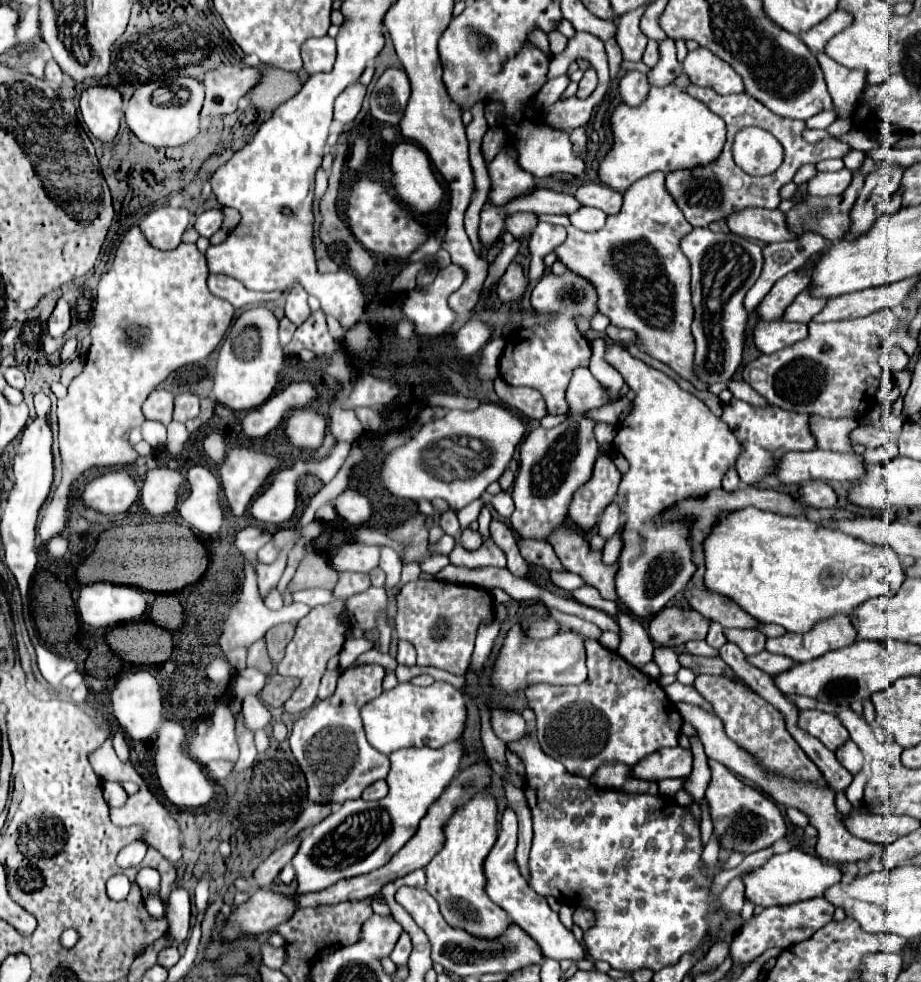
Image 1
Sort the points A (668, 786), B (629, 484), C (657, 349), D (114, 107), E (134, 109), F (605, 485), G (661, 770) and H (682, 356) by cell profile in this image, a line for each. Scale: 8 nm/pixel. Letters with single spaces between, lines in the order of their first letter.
A
B
C H
D
E
F
G

